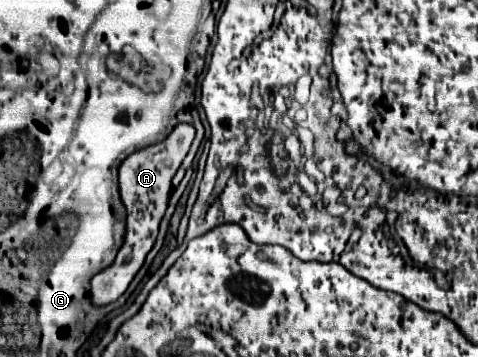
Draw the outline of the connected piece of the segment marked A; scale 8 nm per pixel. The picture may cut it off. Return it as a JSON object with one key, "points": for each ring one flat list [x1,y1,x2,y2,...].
{"points":[[178,124,176,130,164,142,158,142,158,144,148,146,140,152,134,152,122,162,122,166,120,166,120,196,122,196,122,202,128,212,126,240,116,256,116,262,92,278,90,294,92,294,94,304,98,304,98,306,110,304,118,296,122,296,126,292,128,284,132,282,132,278,136,276,136,272,140,270,140,266,144,264,146,254,152,250,152,246,156,242,160,220,162,220,162,216,168,208,168,202,170,202,172,178,178,172,182,160,186,158,192,140,194,140,194,126]]}

